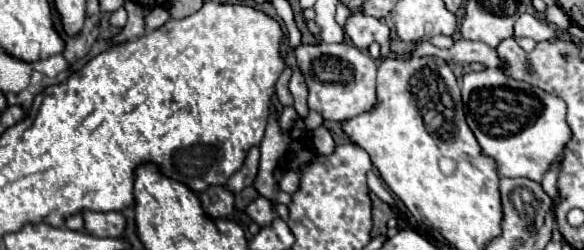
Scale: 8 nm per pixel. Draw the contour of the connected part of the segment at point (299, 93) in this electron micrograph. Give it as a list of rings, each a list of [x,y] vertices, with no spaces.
[[[298,67],[293,70],[289,82],[289,90],[292,97],[294,97],[294,109],[298,111],[300,117],[306,117],[309,113],[309,107],[307,105],[308,88]]]

